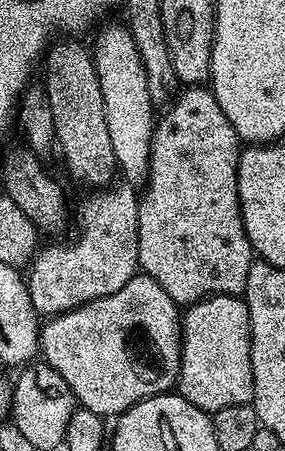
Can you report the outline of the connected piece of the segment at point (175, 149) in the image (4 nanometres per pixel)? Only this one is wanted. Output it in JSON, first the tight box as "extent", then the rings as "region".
{"extent":[138,86,256,306],"region":[[[186,86],[173,97],[172,103],[165,109],[166,113],[157,117],[154,125],[154,141],[150,155],[150,176],[146,179],[144,191],[138,202],[138,266],[145,275],[150,276],[160,286],[164,286],[168,298],[172,298],[180,306],[189,306],[205,300],[208,296],[237,296],[241,297],[246,290],[248,270],[256,253],[250,247],[250,239],[246,237],[240,198],[238,197],[238,158],[240,141],[236,130],[228,122],[224,110],[220,110],[220,102],[216,102],[213,91],[206,86]]]}

